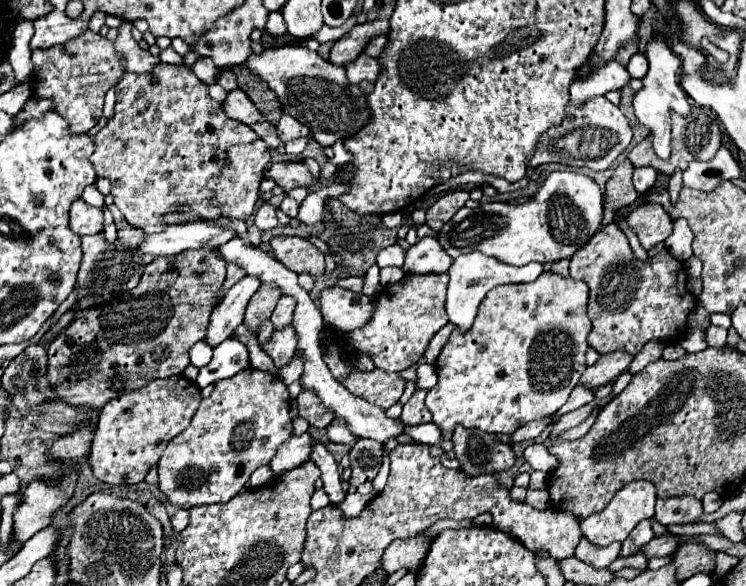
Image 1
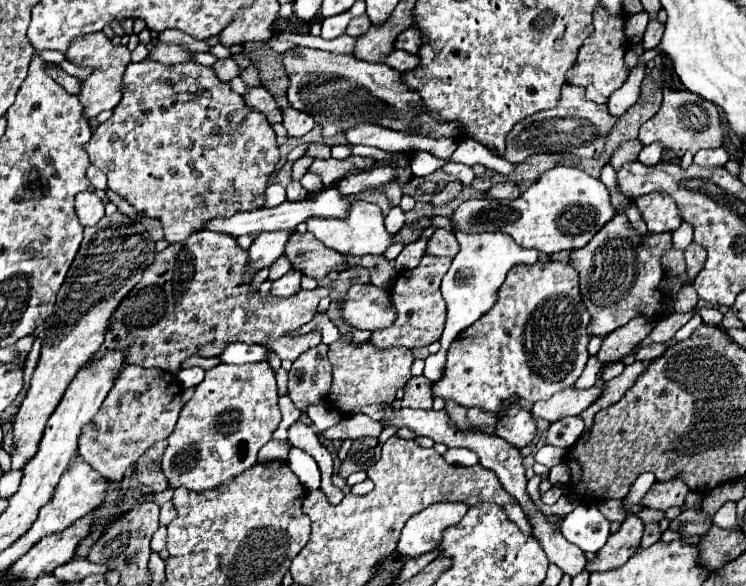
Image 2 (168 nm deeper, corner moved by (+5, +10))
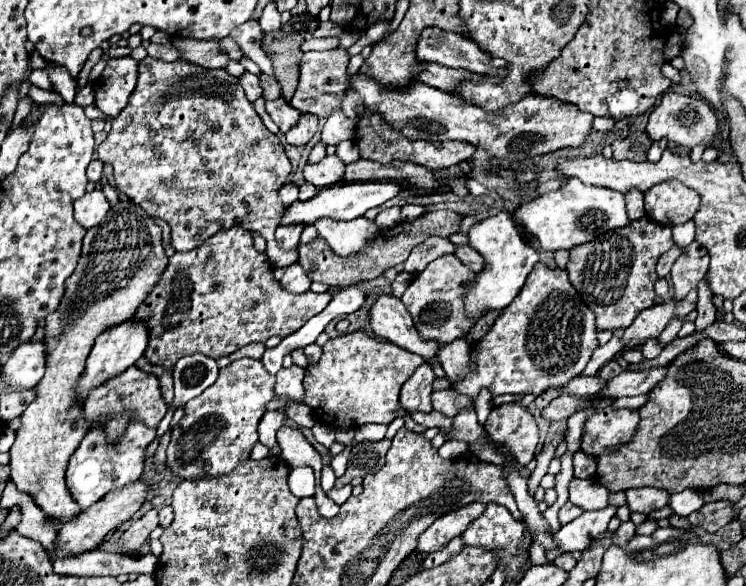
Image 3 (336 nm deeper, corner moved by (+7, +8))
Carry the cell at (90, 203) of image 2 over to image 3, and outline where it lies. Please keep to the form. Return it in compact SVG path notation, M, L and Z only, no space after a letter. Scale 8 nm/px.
M102 189L84 193L80 199L74 201L74 217L86 229L98 225L104 219L104 215L108 213L108 209L110 209L110 205L108 205Z

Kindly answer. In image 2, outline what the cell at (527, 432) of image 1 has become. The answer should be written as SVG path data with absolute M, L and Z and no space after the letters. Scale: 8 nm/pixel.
M598 383L590 389L578 389L578 387L562 389L560 393L552 395L550 399L534 403L532 415L534 415L534 419L546 419L550 423L560 421L570 415L580 415L602 395L602 389L604 389L604 383Z

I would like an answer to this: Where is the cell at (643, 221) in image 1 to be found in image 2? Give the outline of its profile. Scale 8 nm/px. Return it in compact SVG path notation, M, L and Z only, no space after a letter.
M650 193L650 195L638 197L634 203L646 221L648 231L652 231L652 233L674 231L682 223L680 209L670 195Z

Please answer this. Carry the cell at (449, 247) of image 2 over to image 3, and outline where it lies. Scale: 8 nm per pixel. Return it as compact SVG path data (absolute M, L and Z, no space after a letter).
M456 245L454 255L456 255L470 271L480 271L480 255L476 255L476 251L472 251L472 247L468 247L468 245Z

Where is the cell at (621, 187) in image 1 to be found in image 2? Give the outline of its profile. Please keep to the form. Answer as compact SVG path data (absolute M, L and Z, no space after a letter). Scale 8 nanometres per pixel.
M638 139L622 143L622 145L612 153L612 159L610 159L612 167L618 171L626 161L636 161L636 159L638 159L638 153L642 151L642 147L644 147L644 145L642 145Z

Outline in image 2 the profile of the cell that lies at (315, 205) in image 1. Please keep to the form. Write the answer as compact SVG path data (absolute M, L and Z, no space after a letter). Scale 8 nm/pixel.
M310 171L300 179L300 183L304 185L304 189L306 189L310 195L318 193L318 189L324 187L324 185L322 185L322 179L320 179L316 173L310 173Z

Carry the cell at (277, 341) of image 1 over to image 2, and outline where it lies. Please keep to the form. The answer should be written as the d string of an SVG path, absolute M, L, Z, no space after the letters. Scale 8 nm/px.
M198 231L182 243L174 243L156 255L156 261L144 271L142 281L130 291L130 295L120 303L116 313L112 315L112 325L106 333L106 341L102 343L96 355L104 355L112 349L128 351L126 363L140 367L156 367L170 373L180 371L180 363L192 355L200 357L220 357L222 349L228 343L264 343L270 339L282 337L286 331L294 331L308 321L312 321L318 301L330 295L328 287L316 287L312 291L300 289L294 297L260 297L260 291L252 291L252 279L246 279L248 251L240 249L236 237L224 233Z

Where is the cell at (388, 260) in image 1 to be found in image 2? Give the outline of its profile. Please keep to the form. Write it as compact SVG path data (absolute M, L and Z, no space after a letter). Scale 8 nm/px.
M356 201L352 205L350 217L346 217L346 219L314 217L314 219L308 219L306 225L308 225L308 231L316 235L316 239L320 239L326 247L330 247L342 255L354 255L354 257L382 255L392 243L392 235L384 227L384 215L382 215L380 207L374 203L366 203L366 201Z

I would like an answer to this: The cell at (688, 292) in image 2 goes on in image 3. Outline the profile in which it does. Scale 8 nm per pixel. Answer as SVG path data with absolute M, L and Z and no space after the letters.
M692 289L684 301L680 303L672 303L672 301L666 301L662 305L654 305L650 309L644 309L634 321L630 327L624 329L624 335L622 335L622 341L628 345L628 347L638 347L642 345L644 341L652 339L652 337L658 337L666 323L672 319L672 317L678 317L678 319L684 319L690 311L696 309L696 289Z

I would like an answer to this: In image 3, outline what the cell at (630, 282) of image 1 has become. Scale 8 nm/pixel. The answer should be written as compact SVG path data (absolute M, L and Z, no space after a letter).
M642 217L630 221L626 227L612 229L594 241L570 249L570 261L566 265L570 283L580 293L582 301L594 311L598 331L626 329L640 311L654 305L654 283L658 279L656 261L672 245L672 227Z

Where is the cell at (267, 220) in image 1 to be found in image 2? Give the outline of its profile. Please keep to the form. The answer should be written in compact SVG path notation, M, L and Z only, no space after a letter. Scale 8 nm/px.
M272 183L266 189L266 207L276 207L286 201L286 189L280 183Z

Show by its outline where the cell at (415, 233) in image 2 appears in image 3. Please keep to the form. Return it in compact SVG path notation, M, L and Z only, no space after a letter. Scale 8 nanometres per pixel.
M430 211L430 213L424 213L420 215L418 219L414 221L402 221L398 223L396 227L392 229L384 229L380 235L376 235L376 243L366 251L366 253L360 253L360 255L354 255L354 257L340 257L336 255L334 251L330 251L330 247L324 243L324 239L314 239L310 243L300 243L296 247L298 251L298 263L304 267L304 271L308 273L308 277L312 281L318 281L318 283L324 283L324 285L352 285L352 283L358 283L358 281L366 281L366 279L374 279L378 275L382 275L388 267L394 267L394 265L400 265L408 259L410 251L422 243L426 237L432 237L432 235L440 235L440 237L448 237L450 233L456 233L458 231L458 225L460 225L460 215L452 213L452 211Z

